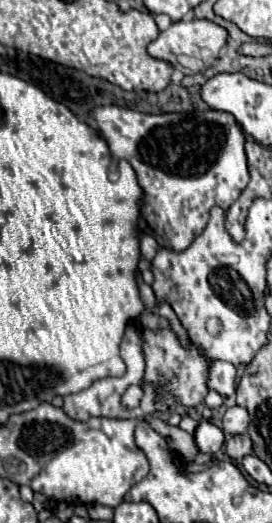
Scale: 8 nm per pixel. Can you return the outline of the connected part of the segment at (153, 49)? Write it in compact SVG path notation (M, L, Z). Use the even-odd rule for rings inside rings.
M191 19L191 21L175 21L171 23L169 29L161 31L159 37L155 41L149 43L149 55L155 57L155 59L163 59L163 61L169 61L175 69L183 71L183 73L189 73L191 69L185 69L177 57L179 55L187 55L187 57L195 57L195 59L201 59L205 63L205 67L211 67L213 61L217 59L219 51L225 47L227 43L227 29L209 21L209 19Z

